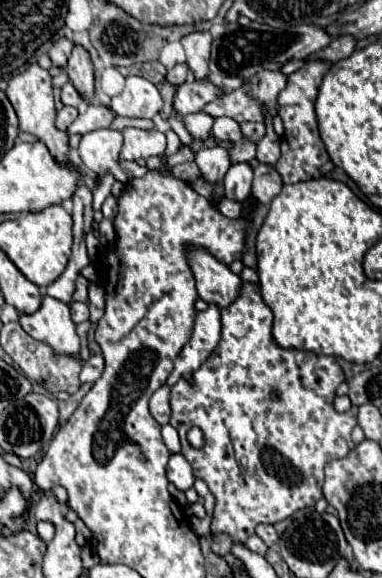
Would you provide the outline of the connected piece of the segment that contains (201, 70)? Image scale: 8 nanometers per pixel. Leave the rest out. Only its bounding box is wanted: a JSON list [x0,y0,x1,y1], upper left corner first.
[182,31,212,79]

